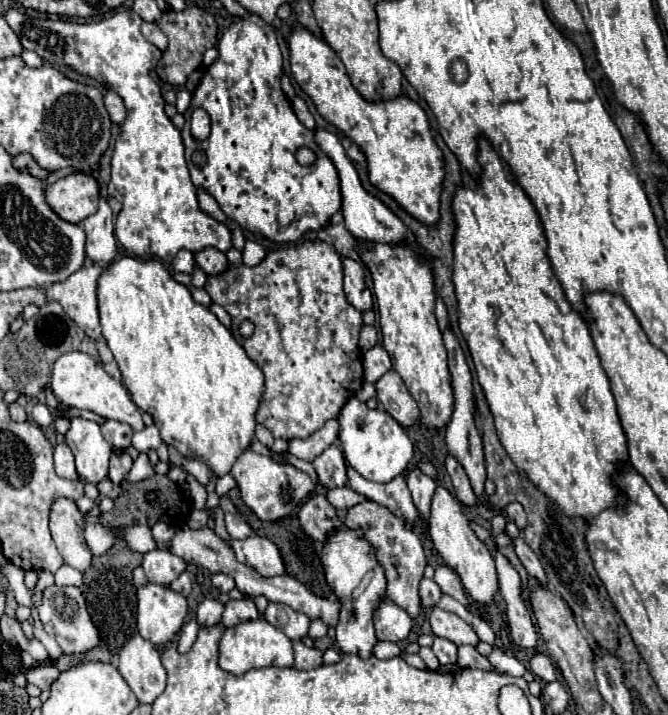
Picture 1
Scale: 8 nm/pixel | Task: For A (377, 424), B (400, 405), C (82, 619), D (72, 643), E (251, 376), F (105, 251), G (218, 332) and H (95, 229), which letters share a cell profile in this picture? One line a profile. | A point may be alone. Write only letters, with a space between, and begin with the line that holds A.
A
B
C D
E G
F H

